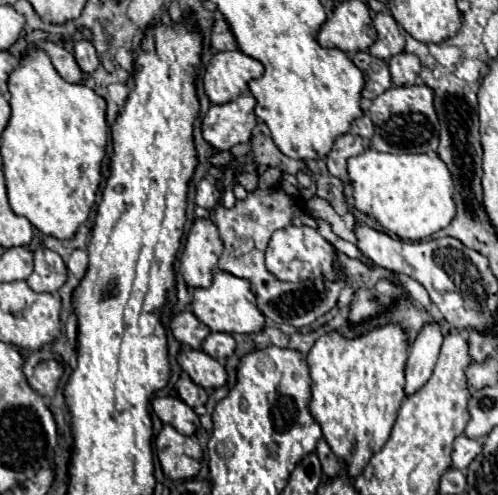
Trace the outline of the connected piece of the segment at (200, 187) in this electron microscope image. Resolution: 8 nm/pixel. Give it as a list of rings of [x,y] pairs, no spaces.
[[[202,179],[196,183],[196,205],[204,209],[214,209],[218,201],[220,201],[220,191],[214,183],[210,183],[208,179]]]

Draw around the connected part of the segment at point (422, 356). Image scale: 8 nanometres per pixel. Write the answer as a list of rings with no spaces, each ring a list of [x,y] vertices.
[[[430,321],[422,327],[416,341],[410,347],[410,357],[406,363],[406,395],[416,393],[432,375],[440,345],[442,345],[442,329],[438,321]]]

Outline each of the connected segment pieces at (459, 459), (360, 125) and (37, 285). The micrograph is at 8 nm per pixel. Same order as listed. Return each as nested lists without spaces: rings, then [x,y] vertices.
[[[466,435],[456,437],[454,441],[454,451],[452,451],[452,467],[456,469],[466,469],[470,461],[482,451],[482,441],[480,439],[470,439]]]
[[[362,115],[362,117],[358,117],[358,119],[354,119],[352,121],[352,129],[350,129],[350,133],[354,133],[354,135],[360,135],[362,139],[370,139],[372,137],[372,119],[368,117],[368,115]]]
[[[42,247],[34,251],[34,271],[26,279],[26,283],[36,293],[54,293],[64,285],[66,275],[68,269],[62,257],[56,251]]]

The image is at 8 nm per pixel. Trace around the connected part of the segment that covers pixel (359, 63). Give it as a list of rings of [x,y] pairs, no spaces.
[[[358,51],[358,53],[350,55],[350,59],[364,73],[366,85],[362,89],[362,99],[374,99],[376,95],[384,93],[392,85],[386,61],[376,59],[366,51]]]

